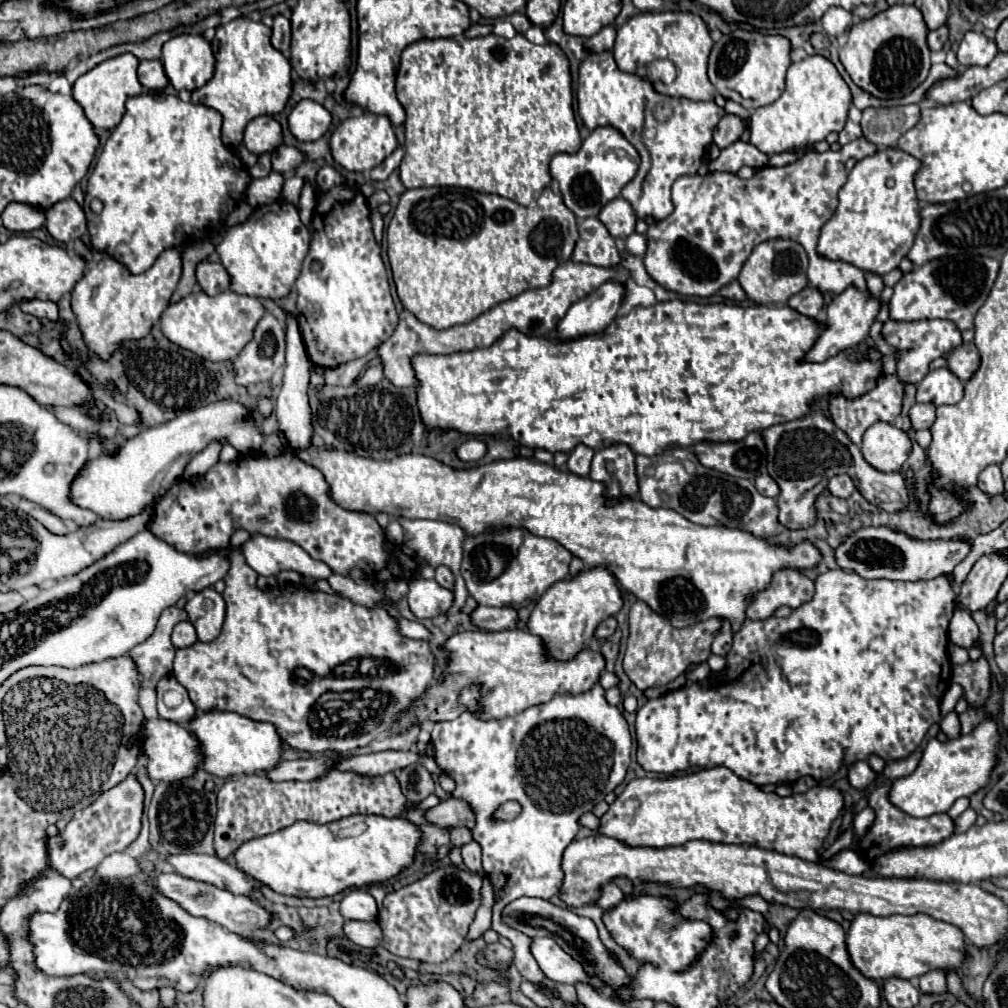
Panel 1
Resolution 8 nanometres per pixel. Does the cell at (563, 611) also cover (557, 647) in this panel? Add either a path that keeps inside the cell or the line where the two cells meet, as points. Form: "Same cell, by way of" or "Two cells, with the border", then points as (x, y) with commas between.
Same cell, by way of (564, 626)

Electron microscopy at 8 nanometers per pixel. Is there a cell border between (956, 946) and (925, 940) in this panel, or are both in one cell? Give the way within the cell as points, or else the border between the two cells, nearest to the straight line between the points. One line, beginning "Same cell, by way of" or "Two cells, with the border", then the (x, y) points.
Same cell, by way of (955, 944)

